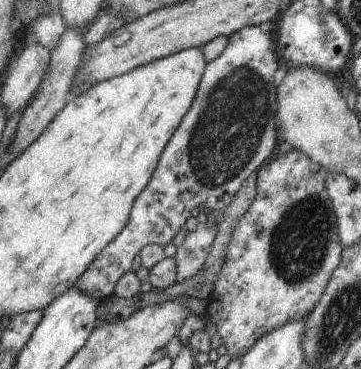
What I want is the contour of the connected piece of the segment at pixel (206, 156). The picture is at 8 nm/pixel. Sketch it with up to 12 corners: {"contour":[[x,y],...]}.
{"contour":[[246,26],[194,101],[126,225],[75,283],[106,303],[148,244],[224,213],[276,147],[274,36]]}

